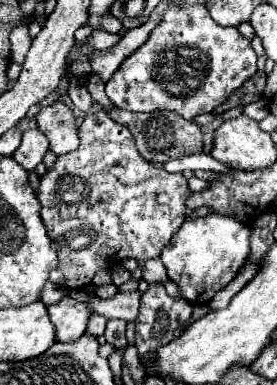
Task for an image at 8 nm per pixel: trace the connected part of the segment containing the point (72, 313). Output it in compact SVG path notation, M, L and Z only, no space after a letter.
M63 296L57 304L51 304L49 316L51 316L51 322L55 324L57 340L73 342L73 338L79 338L85 332L91 314L93 310L89 308L89 304L79 302L71 296Z

